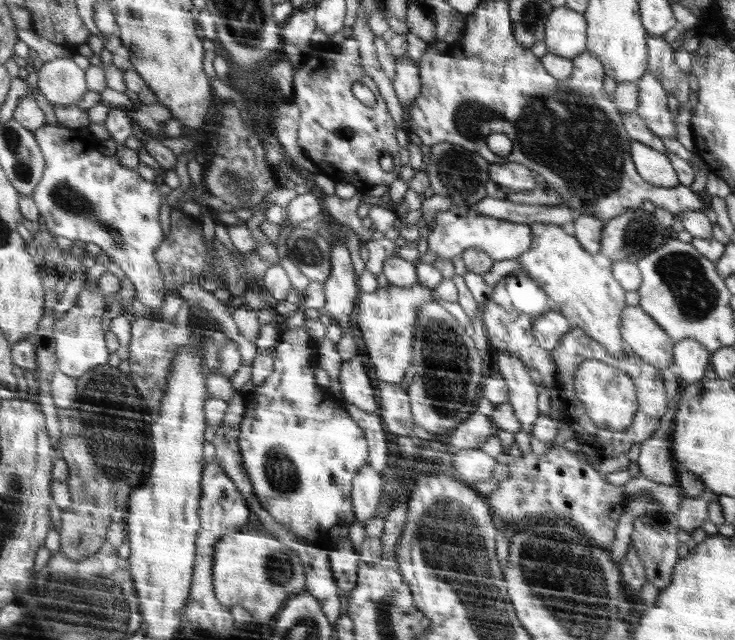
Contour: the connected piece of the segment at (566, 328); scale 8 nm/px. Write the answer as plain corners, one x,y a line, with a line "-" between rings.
548,311
534,323
535,340
547,351
560,346
562,337
574,328
560,312

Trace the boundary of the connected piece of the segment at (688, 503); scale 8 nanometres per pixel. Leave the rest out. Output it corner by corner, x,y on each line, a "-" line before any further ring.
705,489
704,494
697,497
683,496
679,509
675,514
675,524
689,535
707,520
708,507
712,499
716,498
712,489

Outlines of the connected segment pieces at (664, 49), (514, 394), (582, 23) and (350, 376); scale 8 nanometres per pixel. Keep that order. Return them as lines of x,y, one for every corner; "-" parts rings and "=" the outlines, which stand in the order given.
649,36
649,67
647,73
652,73
656,81
662,84
667,95
674,96
679,103
689,100
689,73
680,70
675,62
675,50
665,42
663,37
=
496,350
493,355
495,371
504,377
507,384
507,402
512,405
522,430
531,433
541,415
538,409
540,388
528,375
529,367
523,360
508,351
=
565,5
554,8
546,24
548,53
573,59
586,51
587,22
583,13
=
359,356
343,361
337,391
343,400
357,406
361,411
376,413
378,410
379,404
370,386
370,378

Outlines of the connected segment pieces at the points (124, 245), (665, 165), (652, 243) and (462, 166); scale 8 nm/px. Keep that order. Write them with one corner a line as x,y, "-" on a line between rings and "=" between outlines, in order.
44,127
35,133
47,160
44,179
33,195
42,213
39,222
56,237
85,241
95,250
104,250
134,284
135,298
151,308
158,320
168,291
154,255
165,239
158,220
158,186
144,180
137,170
122,166
118,154
108,156
92,128
=
638,141
632,142
630,153
634,157
635,167
639,169
639,176
644,181
662,188
680,186
675,167
664,153
=
643,207
631,208
623,215
615,216
605,223
601,234
600,259
608,264
617,260
627,260
637,263
645,254
654,252
672,235
671,231
660,226
653,213
=
450,142
435,144
424,150
424,152
426,157
423,169
429,180
428,195
446,196
456,206
474,206
487,195
486,184
490,180
488,172
491,163
478,153
470,152

